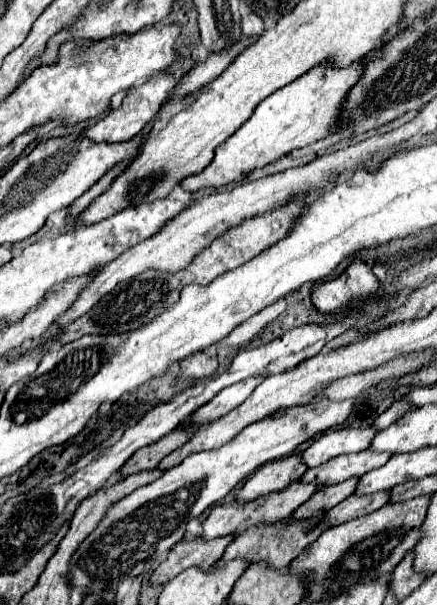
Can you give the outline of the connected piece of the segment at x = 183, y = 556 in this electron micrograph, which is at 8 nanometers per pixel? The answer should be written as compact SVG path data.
M231 535L217 537L217 539L211 539L211 541L203 541L203 539L179 541L169 551L169 557L153 571L151 583L163 585L189 567L209 569L211 565L215 565L223 557L223 551L231 541L233 541Z

